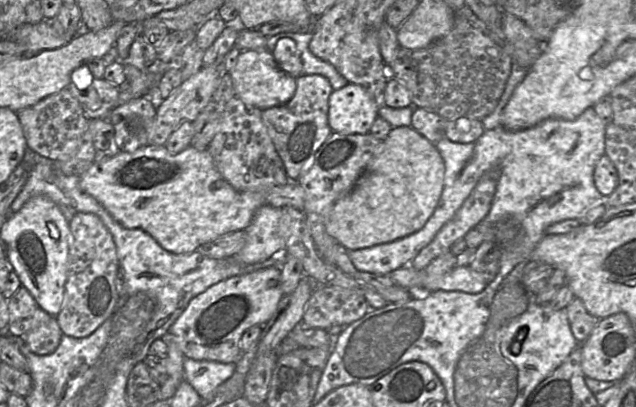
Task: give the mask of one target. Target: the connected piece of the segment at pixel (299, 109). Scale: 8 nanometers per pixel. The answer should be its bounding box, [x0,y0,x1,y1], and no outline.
[262,75,334,182]

